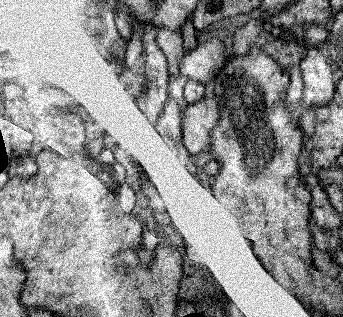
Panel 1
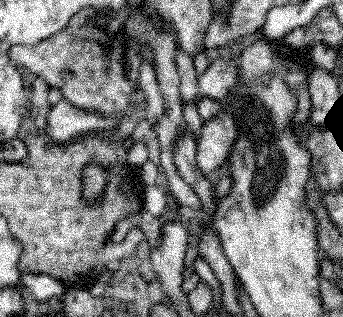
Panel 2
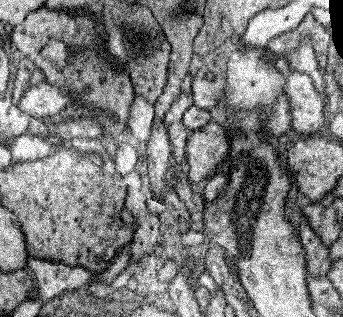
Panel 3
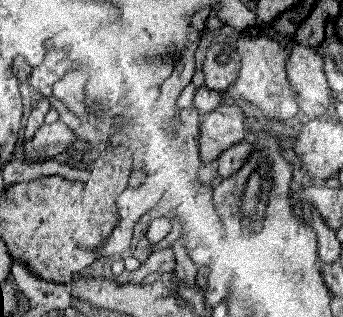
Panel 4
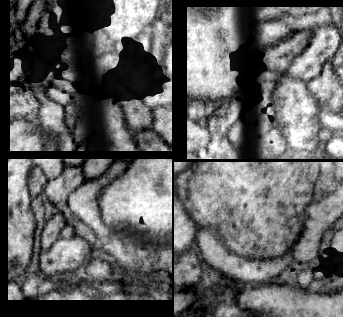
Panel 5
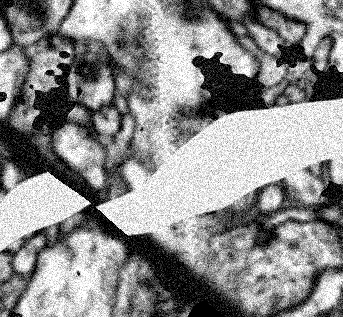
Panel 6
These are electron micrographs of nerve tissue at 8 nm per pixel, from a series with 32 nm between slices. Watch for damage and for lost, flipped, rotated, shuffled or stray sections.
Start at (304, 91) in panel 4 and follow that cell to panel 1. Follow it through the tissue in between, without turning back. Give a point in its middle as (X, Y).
(320, 87)

